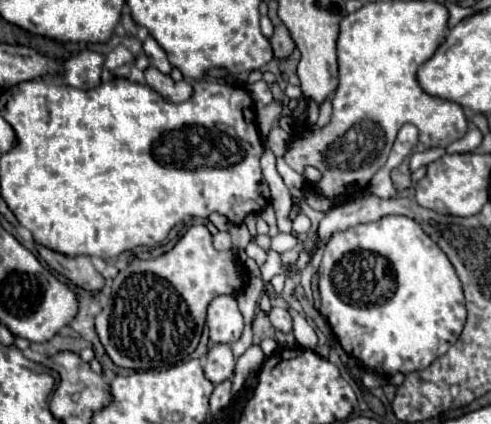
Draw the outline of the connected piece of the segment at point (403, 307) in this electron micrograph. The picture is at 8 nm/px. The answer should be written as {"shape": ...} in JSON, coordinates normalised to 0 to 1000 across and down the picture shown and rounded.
{"shape":[[[780,512],[764,526],[743,526],[743,531],[727,531],[715,535],[707,545],[682,550],[670,573],[662,578],[662,597],[658,597],[658,616],[650,625],[650,691],[654,691],[654,729],[650,738],[666,752],[678,790],[686,795],[690,814],[703,823],[707,837],[723,842],[727,851],[739,856],[739,866],[756,880],[772,880],[772,884],[804,884],[804,880],[841,880],[841,875],[857,875],[866,866],[874,866],[890,842],[898,842],[939,790],[943,767],[947,767],[947,705],[943,705],[943,682],[939,682],[939,663],[919,625],[919,616],[906,606],[906,597],[894,587],[894,578],[857,540],[857,531],[849,531],[841,517],[833,512]]]}

